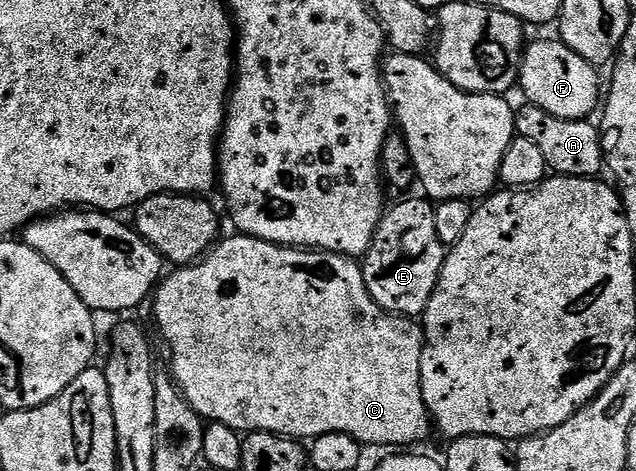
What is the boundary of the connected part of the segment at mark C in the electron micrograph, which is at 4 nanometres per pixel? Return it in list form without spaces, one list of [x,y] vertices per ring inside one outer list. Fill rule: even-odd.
[[[235,235],[236,237],[225,236],[217,240],[216,244],[200,258],[199,261],[177,268],[176,273],[172,273],[161,280],[158,288],[154,293],[154,302],[156,301],[156,325],[160,328],[160,333],[164,336],[164,341],[168,344],[168,349],[172,352],[172,363],[170,370],[172,380],[175,381],[176,387],[180,390],[181,396],[188,401],[188,405],[197,415],[208,423],[225,425],[236,430],[241,435],[249,433],[277,433],[279,437],[291,437],[293,439],[315,439],[326,435],[327,433],[345,433],[350,435],[354,440],[359,441],[361,446],[368,445],[400,445],[396,447],[412,447],[415,441],[424,441],[428,437],[428,432],[433,432],[434,426],[431,417],[428,416],[428,408],[422,399],[422,383],[420,382],[420,364],[422,363],[422,351],[424,350],[424,330],[411,317],[399,317],[396,313],[388,313],[379,305],[370,295],[366,287],[366,279],[361,262],[354,257],[344,257],[340,253],[326,253],[315,249],[293,249],[291,245],[275,245],[269,241],[263,241],[257,237],[245,237]]]

